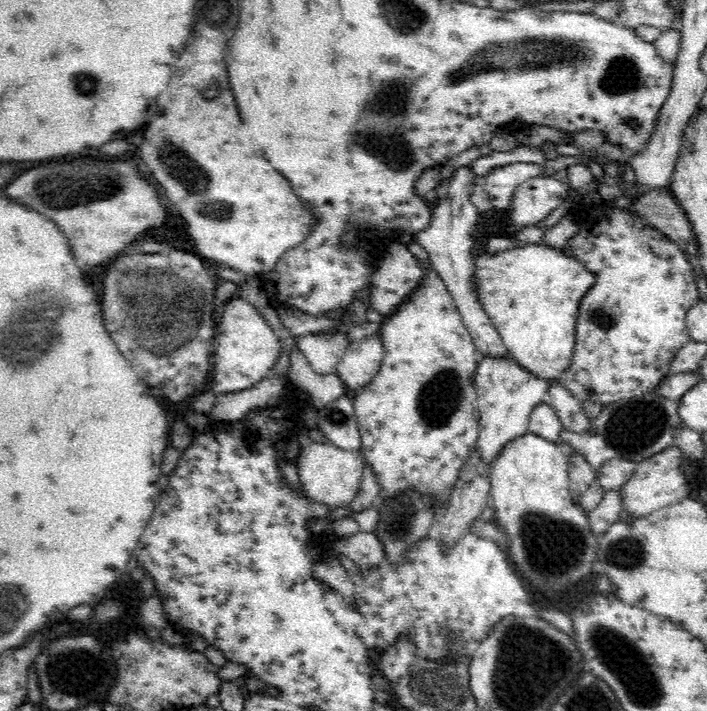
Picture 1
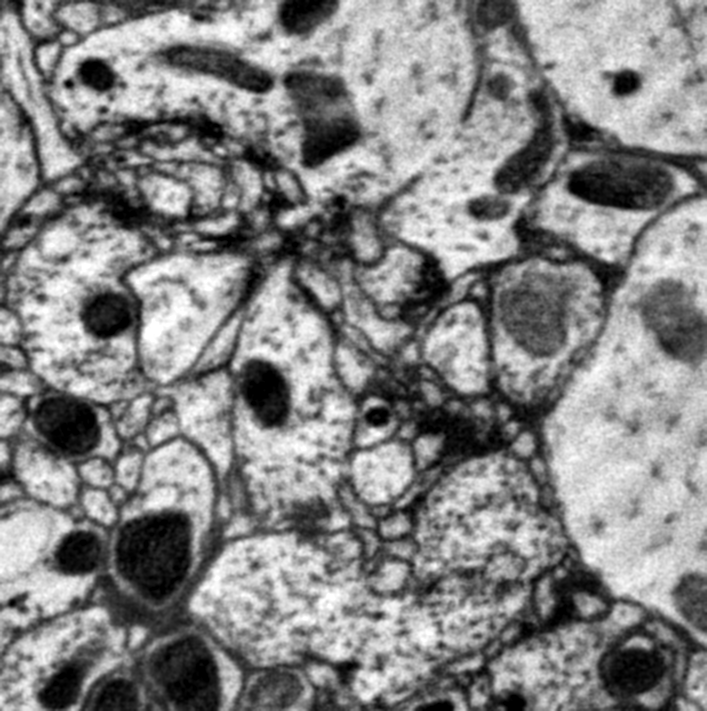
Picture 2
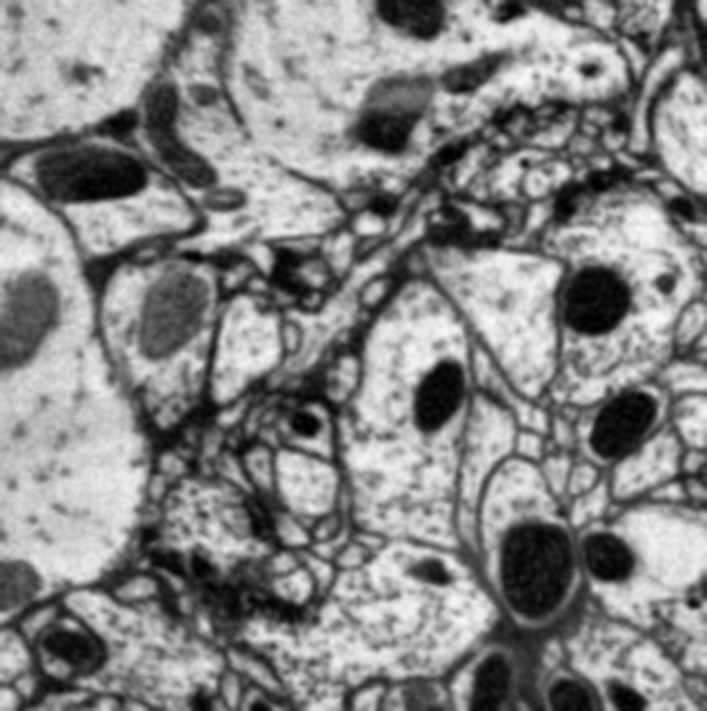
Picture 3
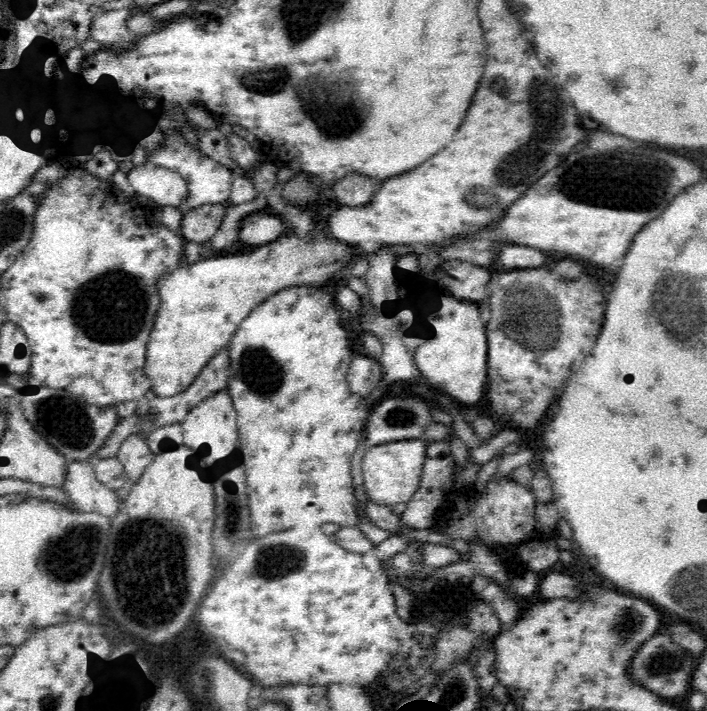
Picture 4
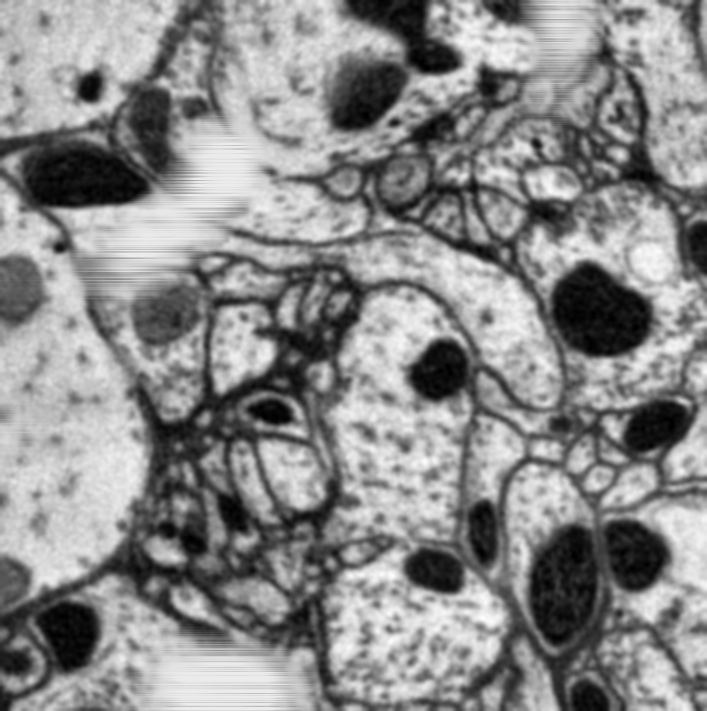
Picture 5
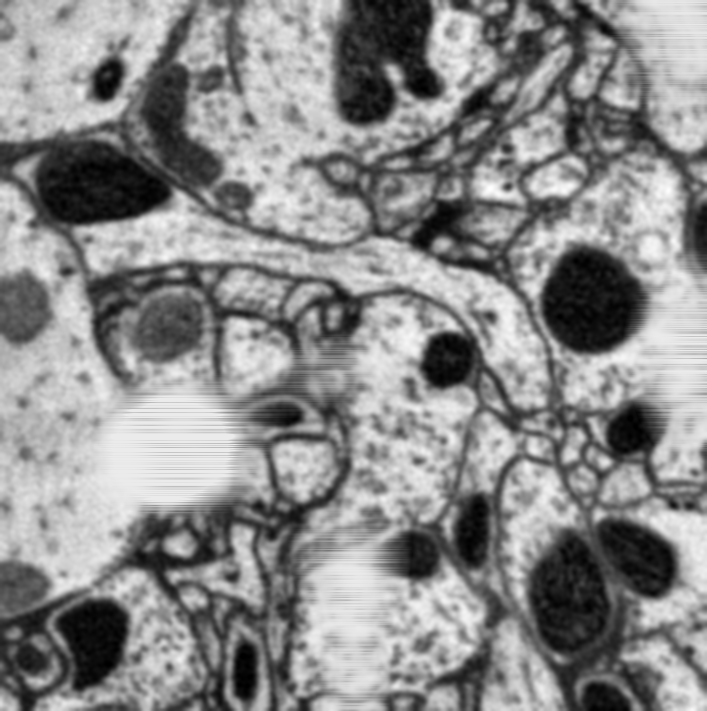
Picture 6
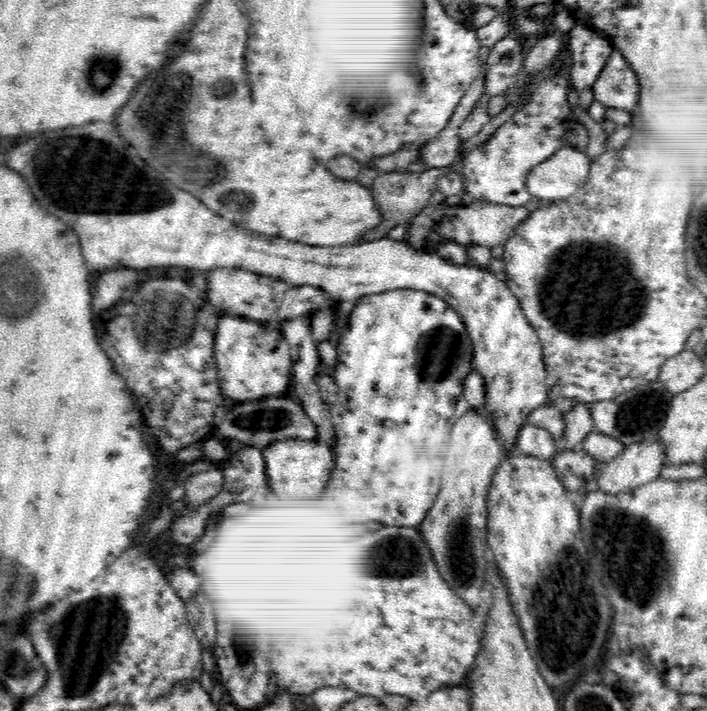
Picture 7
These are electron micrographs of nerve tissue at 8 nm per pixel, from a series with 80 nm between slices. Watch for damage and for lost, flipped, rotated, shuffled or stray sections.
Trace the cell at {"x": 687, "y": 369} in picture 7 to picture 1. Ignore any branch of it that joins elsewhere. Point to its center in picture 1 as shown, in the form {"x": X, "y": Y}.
{"x": 705, "y": 323}

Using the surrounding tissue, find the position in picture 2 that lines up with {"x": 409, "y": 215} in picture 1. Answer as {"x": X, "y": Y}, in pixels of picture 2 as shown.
{"x": 297, "y": 215}

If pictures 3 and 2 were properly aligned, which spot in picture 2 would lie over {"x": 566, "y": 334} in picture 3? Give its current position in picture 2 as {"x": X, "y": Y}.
{"x": 135, "y": 338}

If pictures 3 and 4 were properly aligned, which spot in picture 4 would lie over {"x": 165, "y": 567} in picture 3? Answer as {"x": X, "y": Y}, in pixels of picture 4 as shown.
{"x": 542, "y": 566}

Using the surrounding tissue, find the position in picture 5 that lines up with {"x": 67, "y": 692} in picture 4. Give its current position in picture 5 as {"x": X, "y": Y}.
{"x": 627, "y": 693}

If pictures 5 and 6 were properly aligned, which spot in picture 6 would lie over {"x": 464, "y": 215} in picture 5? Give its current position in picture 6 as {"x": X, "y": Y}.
{"x": 462, "y": 231}

